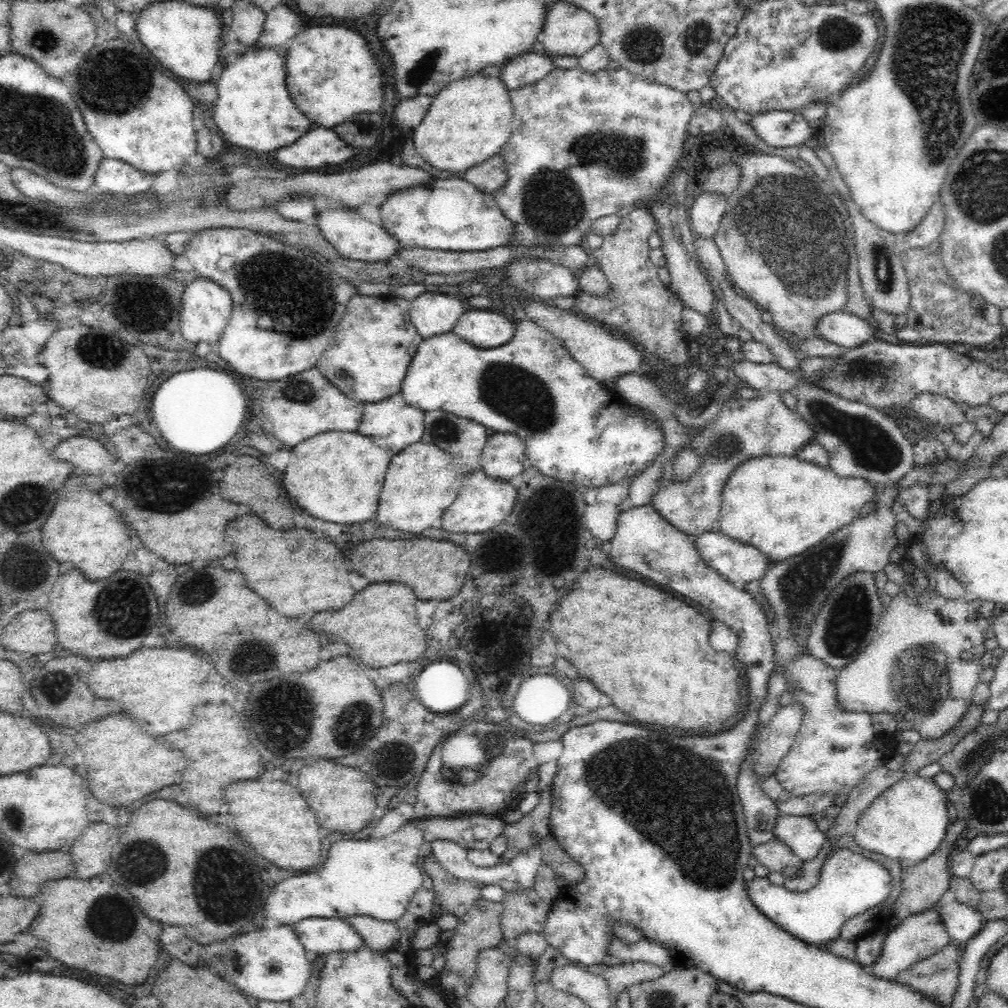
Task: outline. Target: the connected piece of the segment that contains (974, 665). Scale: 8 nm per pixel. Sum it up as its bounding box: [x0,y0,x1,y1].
[835,586,989,741]

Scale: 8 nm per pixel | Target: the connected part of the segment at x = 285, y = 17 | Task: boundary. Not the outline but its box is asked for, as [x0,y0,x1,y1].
[254,3,302,48]

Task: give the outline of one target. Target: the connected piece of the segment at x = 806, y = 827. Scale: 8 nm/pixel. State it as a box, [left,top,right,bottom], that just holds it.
[774,815,826,861]

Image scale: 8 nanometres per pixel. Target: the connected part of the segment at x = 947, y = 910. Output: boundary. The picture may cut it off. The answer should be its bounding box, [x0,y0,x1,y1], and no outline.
[938,901,984,943]

